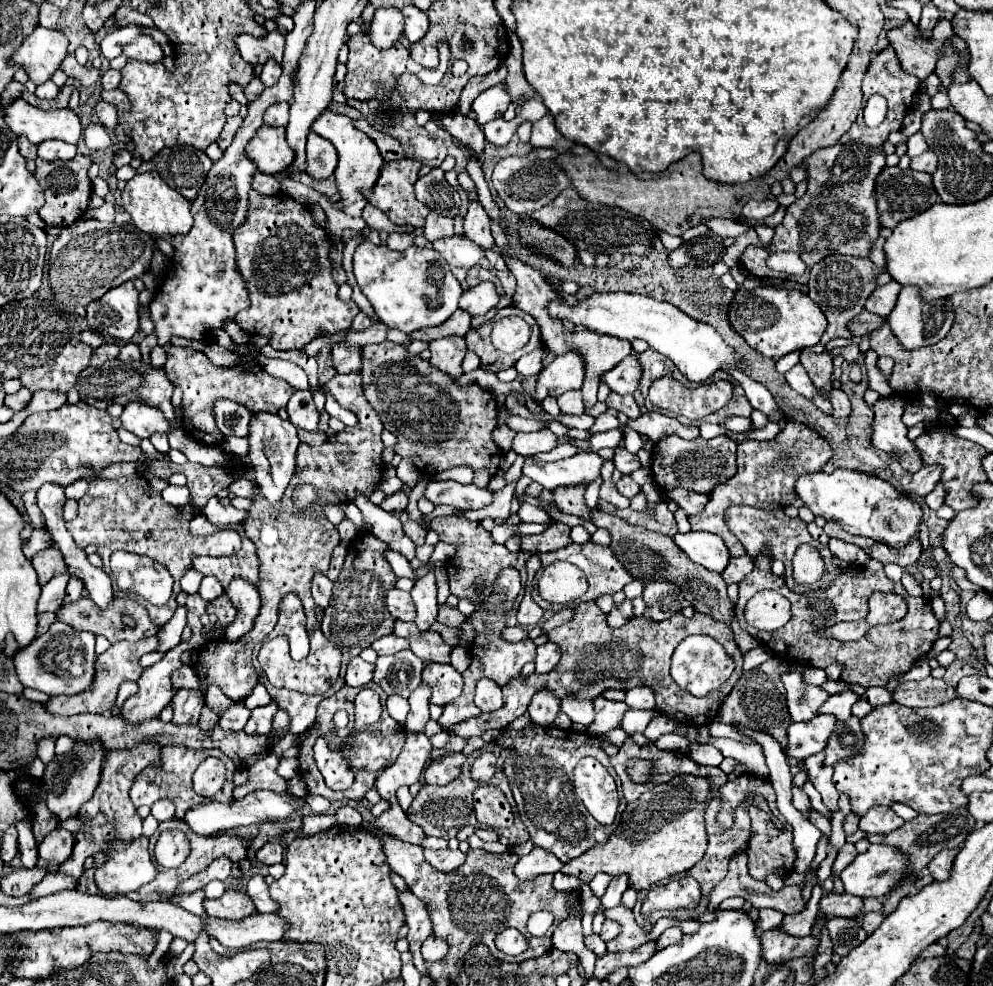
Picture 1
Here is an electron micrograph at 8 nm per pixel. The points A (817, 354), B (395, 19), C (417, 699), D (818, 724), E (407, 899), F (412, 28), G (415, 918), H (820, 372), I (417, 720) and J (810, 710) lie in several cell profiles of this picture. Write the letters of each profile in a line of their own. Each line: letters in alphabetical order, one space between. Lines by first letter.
A H
B
C I
D
E G
F
J

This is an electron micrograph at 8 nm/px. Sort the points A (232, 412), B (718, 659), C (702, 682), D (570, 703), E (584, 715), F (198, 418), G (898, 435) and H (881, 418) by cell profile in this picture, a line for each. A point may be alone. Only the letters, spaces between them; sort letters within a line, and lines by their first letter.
A
B C
D E
F
G H

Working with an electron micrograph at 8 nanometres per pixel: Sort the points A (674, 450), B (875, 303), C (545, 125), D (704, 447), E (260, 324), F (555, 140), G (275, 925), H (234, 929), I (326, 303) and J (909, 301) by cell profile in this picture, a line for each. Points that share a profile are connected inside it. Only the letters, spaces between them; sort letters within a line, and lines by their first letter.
A D
B
C F
E I
G H
J

